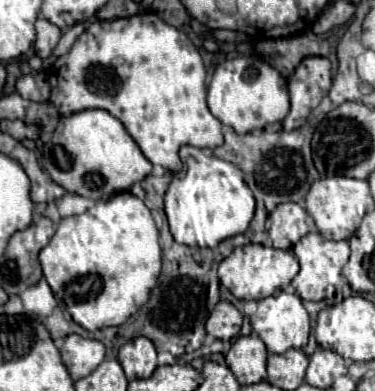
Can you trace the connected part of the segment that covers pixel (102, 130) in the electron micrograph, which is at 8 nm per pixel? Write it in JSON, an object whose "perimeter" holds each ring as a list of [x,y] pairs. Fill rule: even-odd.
{"perimeter":[[[86,109],[60,119],[52,139],[48,137],[44,143],[42,155],[42,165],[54,183],[68,193],[94,201],[128,191],[134,183],[140,183],[152,173],[152,163],[144,157],[124,125],[104,109]]]}

